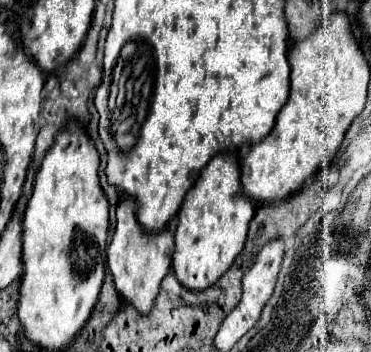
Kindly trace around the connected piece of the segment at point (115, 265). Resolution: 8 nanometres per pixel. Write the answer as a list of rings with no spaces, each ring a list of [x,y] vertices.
[[[125,197],[117,207],[117,229],[113,241],[107,249],[107,269],[113,275],[115,287],[125,301],[129,301],[139,313],[149,313],[153,301],[159,293],[161,279],[171,269],[171,255],[173,255],[173,233],[169,229],[161,229],[161,233],[149,233],[137,223],[137,203]]]

